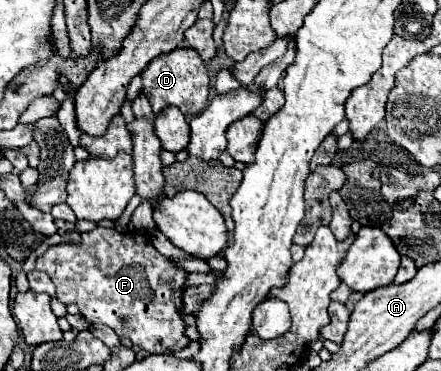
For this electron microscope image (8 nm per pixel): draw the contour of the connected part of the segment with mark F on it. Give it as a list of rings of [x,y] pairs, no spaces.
[[[93,228],[91,232],[81,234],[81,240],[79,240],[77,244],[75,244],[75,242],[63,242],[63,244],[57,244],[57,246],[49,246],[49,248],[37,258],[35,270],[43,270],[45,274],[49,274],[49,278],[53,280],[53,284],[55,284],[55,288],[57,288],[57,298],[59,298],[63,304],[75,302],[89,324],[107,324],[107,326],[111,326],[111,328],[117,332],[117,336],[127,336],[135,346],[139,346],[139,348],[143,348],[143,350],[147,350],[147,352],[151,352],[151,354],[177,352],[177,350],[181,350],[181,348],[185,348],[185,346],[189,344],[189,340],[185,338],[185,326],[183,326],[183,318],[181,318],[181,306],[183,306],[183,302],[181,302],[183,288],[181,288],[181,286],[185,284],[185,274],[187,274],[187,272],[175,268],[175,266],[169,262],[169,258],[161,256],[161,254],[155,250],[155,246],[151,244],[151,240],[149,240],[147,236],[143,236],[143,234],[117,232],[115,228]]]

